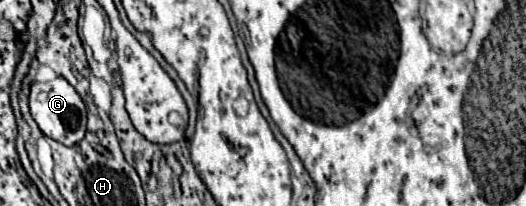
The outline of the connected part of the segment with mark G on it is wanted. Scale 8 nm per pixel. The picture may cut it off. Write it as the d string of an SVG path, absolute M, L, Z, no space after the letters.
M56 76L52 82L32 82L30 84L30 114L36 120L38 128L52 140L58 140L66 146L72 146L80 142L86 134L86 106L74 86L62 78Z

